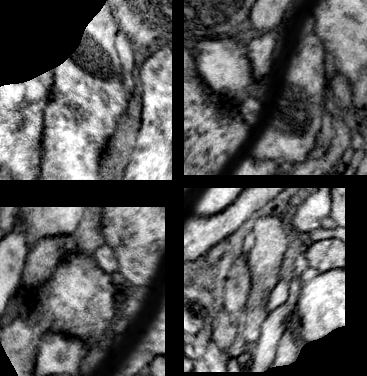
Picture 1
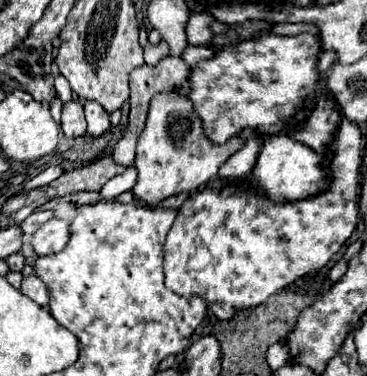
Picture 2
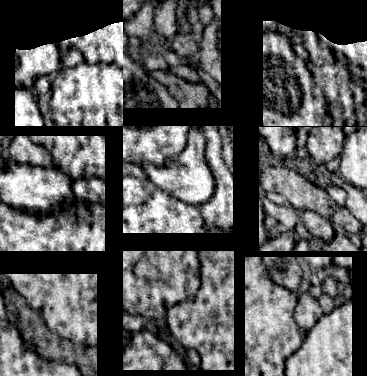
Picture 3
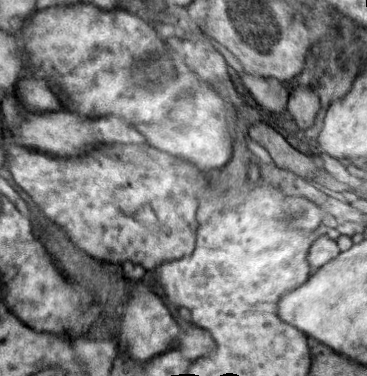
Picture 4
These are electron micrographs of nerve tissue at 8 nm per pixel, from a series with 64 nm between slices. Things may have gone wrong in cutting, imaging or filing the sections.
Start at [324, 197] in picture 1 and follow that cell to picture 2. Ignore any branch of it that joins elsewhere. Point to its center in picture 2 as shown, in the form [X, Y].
[98, 120]

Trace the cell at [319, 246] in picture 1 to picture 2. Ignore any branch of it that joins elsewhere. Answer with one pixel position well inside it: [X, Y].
[72, 118]

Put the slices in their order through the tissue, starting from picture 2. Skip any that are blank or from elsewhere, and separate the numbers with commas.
2, 4, 3, 1

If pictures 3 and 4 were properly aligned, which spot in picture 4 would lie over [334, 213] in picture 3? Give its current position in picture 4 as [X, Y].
[316, 177]

